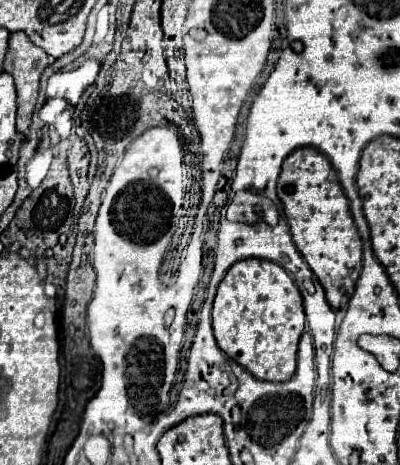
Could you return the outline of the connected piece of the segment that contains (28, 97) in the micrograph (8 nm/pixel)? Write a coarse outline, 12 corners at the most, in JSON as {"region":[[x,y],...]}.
{"region":[[13,32],[3,70],[17,86],[17,132],[27,132],[49,56]]}

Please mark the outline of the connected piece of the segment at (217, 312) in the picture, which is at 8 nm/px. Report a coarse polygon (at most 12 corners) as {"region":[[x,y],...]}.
{"region":[[275,262],[229,268],[215,340],[257,380],[295,374],[303,298]]}

